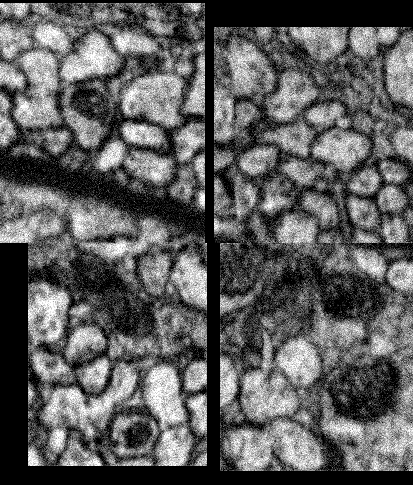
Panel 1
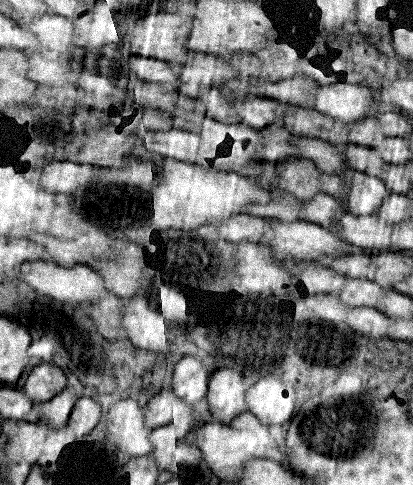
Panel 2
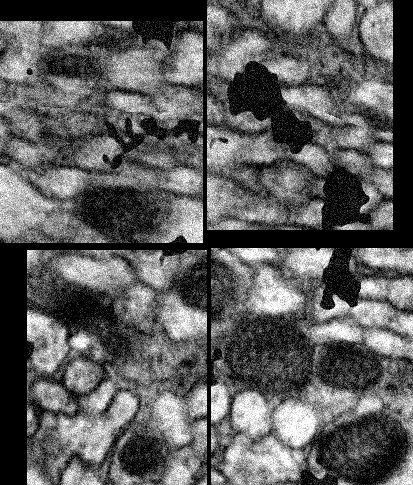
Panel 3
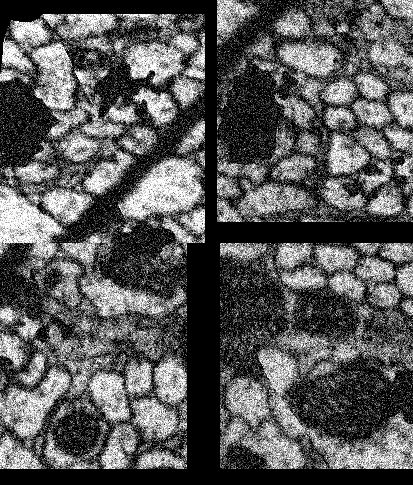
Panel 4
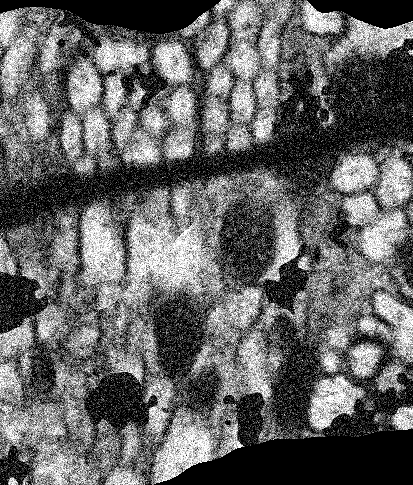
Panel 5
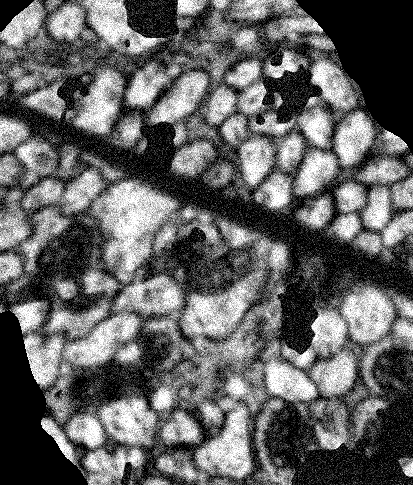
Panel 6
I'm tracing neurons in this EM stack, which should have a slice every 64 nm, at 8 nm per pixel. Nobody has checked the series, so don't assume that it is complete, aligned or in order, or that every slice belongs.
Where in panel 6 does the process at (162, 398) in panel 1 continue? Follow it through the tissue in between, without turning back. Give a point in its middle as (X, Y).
(282, 380)

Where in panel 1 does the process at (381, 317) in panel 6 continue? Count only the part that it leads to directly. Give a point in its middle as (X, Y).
(257, 391)

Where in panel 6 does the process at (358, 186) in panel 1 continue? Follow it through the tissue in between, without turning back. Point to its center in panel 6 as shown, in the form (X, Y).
(222, 102)

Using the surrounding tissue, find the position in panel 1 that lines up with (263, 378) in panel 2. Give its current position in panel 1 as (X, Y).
(294, 335)

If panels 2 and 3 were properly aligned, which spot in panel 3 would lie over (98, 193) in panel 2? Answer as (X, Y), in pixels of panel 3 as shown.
(106, 199)

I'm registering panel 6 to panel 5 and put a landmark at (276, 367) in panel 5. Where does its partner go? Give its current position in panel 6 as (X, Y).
(129, 356)

